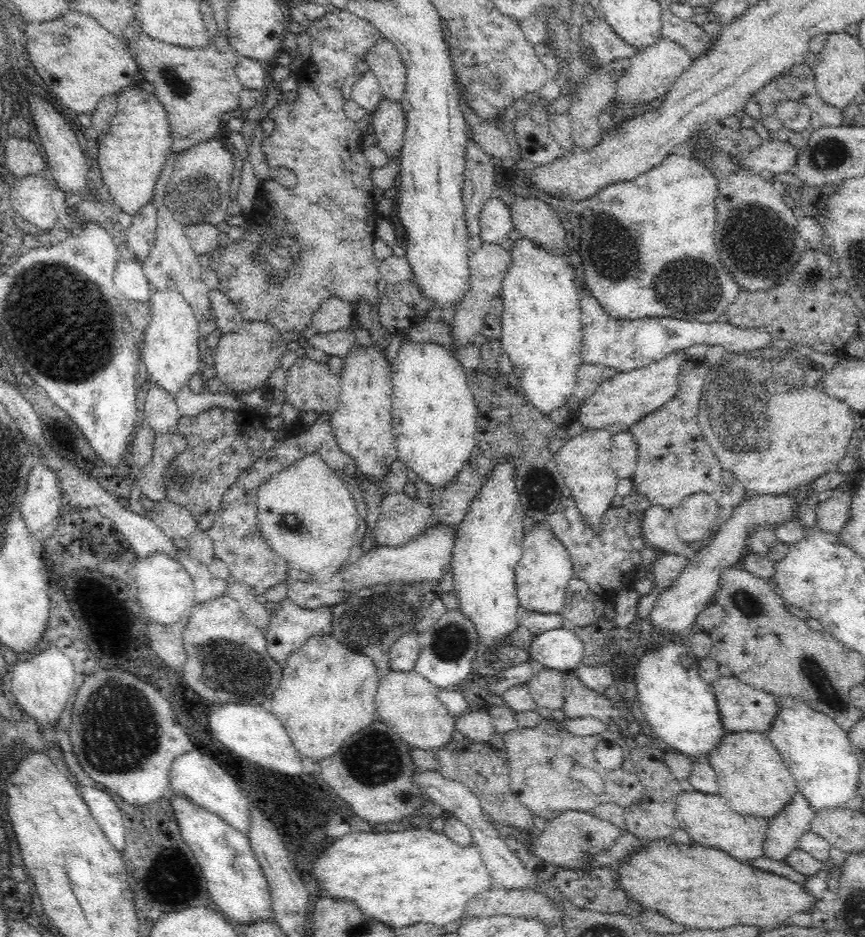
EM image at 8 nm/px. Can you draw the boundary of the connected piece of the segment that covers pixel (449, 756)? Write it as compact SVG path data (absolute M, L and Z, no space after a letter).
M494 733L488 742L477 743L468 738L462 741L452 739L443 749L435 752L439 762L437 770L450 780L464 784L472 794L481 800L481 807L494 821L501 825L526 830L536 834L532 821L534 814L520 803L511 788L511 772L505 743L499 733Z

